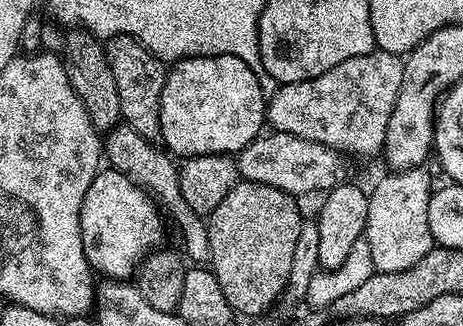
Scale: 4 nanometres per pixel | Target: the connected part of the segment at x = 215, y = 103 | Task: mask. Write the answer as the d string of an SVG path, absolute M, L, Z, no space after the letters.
M197 54L195 58L181 58L165 73L160 97L160 138L177 159L207 154L235 155L261 137L265 126L266 95L246 60L225 54Z

